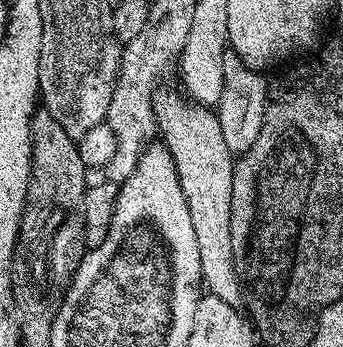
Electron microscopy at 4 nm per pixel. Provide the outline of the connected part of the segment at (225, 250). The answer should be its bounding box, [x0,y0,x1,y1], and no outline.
[154,90,244,307]

